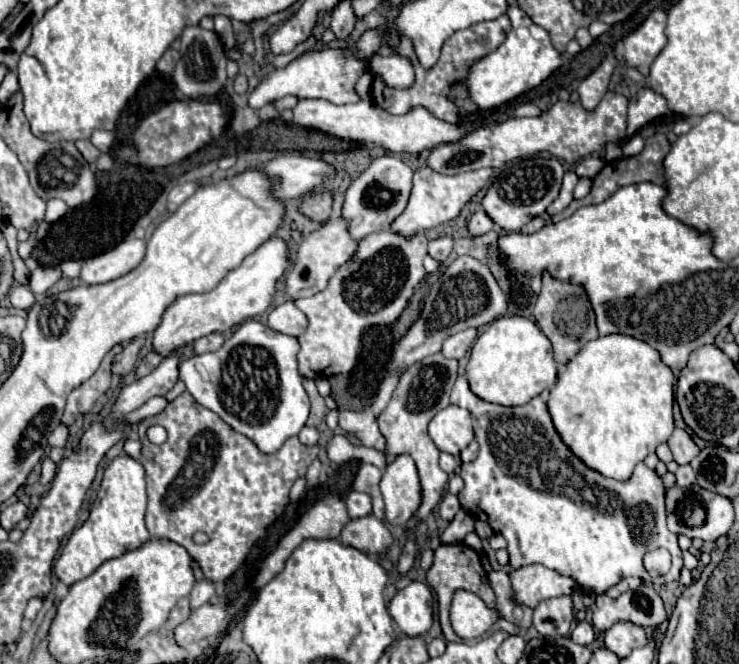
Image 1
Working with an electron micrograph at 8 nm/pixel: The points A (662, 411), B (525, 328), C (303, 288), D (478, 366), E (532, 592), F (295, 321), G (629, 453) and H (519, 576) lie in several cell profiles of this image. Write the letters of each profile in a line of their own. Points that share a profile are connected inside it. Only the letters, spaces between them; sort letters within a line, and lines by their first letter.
A G
B D
C
E H
F

